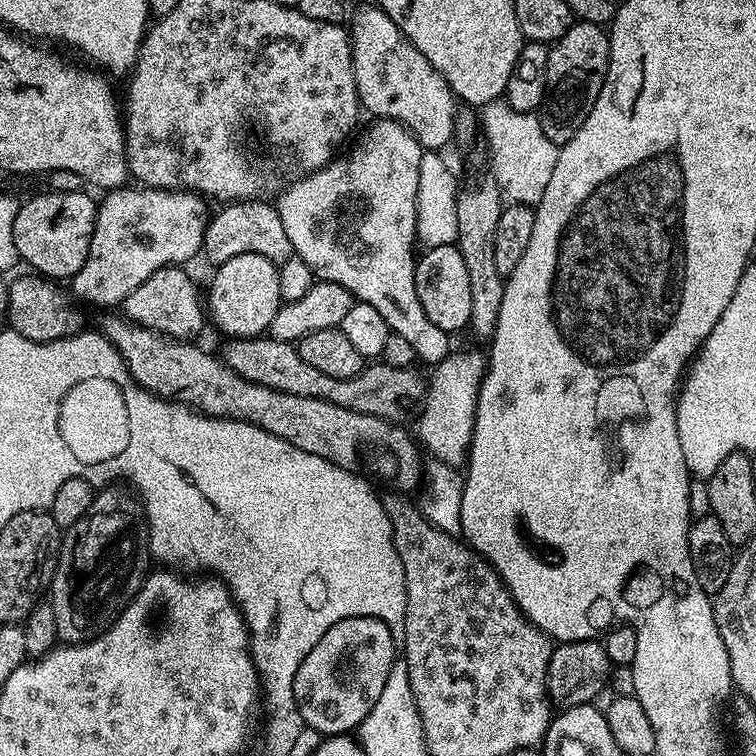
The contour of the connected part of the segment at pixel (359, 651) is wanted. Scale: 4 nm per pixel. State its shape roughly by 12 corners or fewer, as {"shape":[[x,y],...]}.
{"shape":[[346,618],[294,674],[309,729],[359,729],[398,660],[392,629]]}

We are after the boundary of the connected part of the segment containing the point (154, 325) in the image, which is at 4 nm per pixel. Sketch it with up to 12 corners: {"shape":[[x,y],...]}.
{"shape":[[180,266],[125,298],[127,319],[191,341],[206,324],[202,292]]}

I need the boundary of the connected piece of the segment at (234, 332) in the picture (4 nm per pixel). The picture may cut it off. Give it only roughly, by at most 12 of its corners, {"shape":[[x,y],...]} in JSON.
{"shape":[[262,254],[219,265],[206,288],[228,338],[263,336],[278,314],[278,267]]}

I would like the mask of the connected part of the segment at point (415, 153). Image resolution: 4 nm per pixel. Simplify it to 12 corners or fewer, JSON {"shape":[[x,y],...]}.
{"shape":[[377,119],[275,206],[313,277],[444,361],[414,290],[418,166]]}

